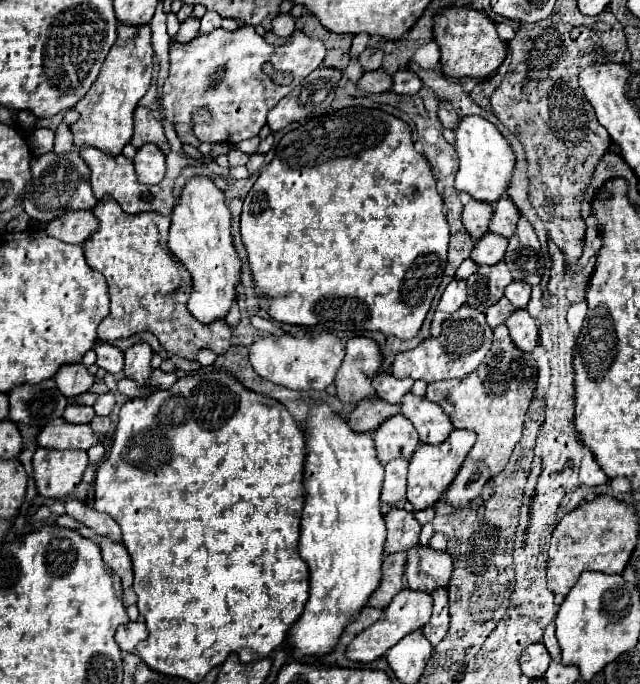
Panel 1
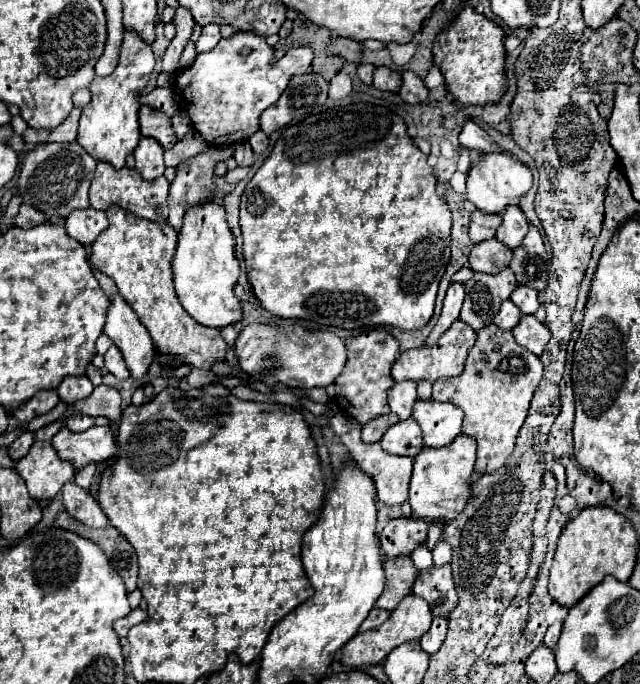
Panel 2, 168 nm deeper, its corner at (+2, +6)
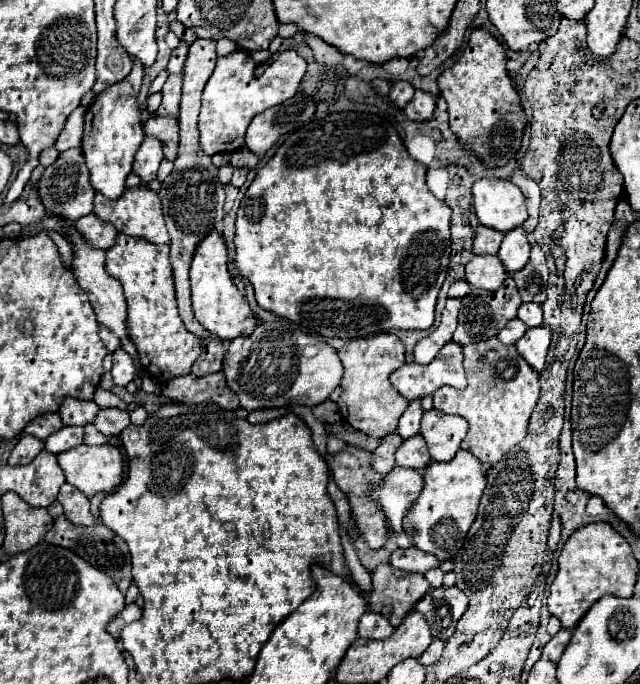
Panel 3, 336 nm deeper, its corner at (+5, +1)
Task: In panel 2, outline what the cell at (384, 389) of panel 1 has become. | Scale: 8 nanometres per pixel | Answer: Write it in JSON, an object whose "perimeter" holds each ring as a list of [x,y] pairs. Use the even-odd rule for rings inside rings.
{"perimeter":[[[412,380],[396,382],[388,390],[388,402],[390,402],[390,410],[396,412],[400,416],[400,420],[410,418],[412,402],[416,402],[416,382],[412,382]]]}

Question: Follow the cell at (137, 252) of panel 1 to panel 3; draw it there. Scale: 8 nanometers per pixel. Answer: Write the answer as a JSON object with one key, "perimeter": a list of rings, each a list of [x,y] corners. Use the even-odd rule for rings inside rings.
{"perimeter":[[[119,233],[117,243],[107,253],[107,269],[123,285],[127,299],[127,331],[139,353],[143,371],[161,387],[175,377],[189,375],[193,363],[201,355],[201,339],[185,329],[177,313],[169,247]]]}

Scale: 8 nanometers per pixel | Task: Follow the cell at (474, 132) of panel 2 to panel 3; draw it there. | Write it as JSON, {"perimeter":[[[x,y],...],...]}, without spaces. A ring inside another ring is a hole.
{"perimeter":[[[521,169],[513,171],[511,181],[523,191],[525,199],[527,199],[527,211],[529,211],[529,219],[523,223],[525,233],[533,233],[537,223],[539,223],[539,187],[535,183],[531,183]]]}

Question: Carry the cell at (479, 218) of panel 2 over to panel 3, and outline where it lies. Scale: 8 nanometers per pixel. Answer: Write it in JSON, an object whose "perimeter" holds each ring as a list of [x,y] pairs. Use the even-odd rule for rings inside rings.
{"perimeter":[[[481,225],[475,233],[473,253],[475,255],[497,255],[501,241],[503,241],[503,235],[499,231],[493,231],[493,229]]]}

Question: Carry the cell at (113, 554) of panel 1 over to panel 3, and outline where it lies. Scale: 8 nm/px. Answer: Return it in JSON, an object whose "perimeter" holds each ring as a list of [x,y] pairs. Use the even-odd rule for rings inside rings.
{"perimeter":[[[59,515],[55,519],[53,529],[45,535],[45,541],[51,543],[51,545],[59,545],[59,547],[71,549],[81,559],[91,563],[95,569],[107,573],[117,583],[121,593],[125,593],[127,587],[131,585],[131,555],[129,555],[127,543],[119,535],[115,535],[111,529],[107,529],[103,523],[93,523],[89,527],[81,527],[81,525],[69,523],[63,515]]]}

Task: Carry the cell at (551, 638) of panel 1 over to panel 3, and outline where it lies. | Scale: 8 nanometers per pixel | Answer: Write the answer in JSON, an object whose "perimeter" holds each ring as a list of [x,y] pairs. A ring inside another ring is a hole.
{"perimeter":[[[561,629],[561,631],[559,631],[559,633],[545,645],[543,655],[545,655],[549,661],[557,663],[557,661],[561,659],[561,655],[563,655],[563,651],[565,651],[565,647],[567,647],[571,635],[573,635],[571,629]]]}

